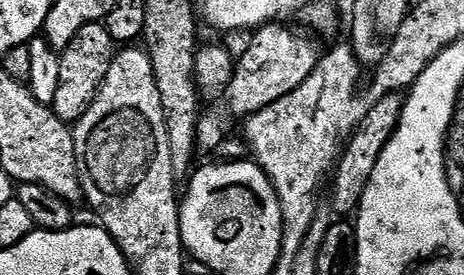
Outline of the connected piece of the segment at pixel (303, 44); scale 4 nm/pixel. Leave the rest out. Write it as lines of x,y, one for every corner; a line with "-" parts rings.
284,23
260,26
255,34
256,42
252,45
252,69
246,70
245,73
233,72
232,80
223,90
224,109
230,116
247,119
252,114
270,107
278,99
290,95
290,91
306,83
306,79
320,62
322,49
310,38
280,24

